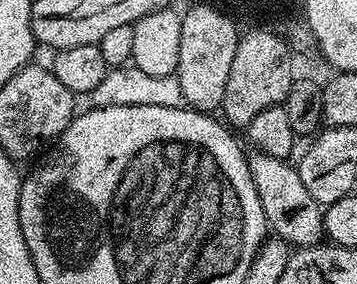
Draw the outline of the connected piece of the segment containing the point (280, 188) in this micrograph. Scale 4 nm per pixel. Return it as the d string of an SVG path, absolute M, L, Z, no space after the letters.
M255 151L247 154L248 170L254 179L254 191L258 191L258 203L262 203L262 211L268 220L268 228L277 238L287 242L292 247L303 247L305 245L319 245L325 240L324 236L324 209L321 204L310 195L297 166L291 160L274 155L266 155Z

